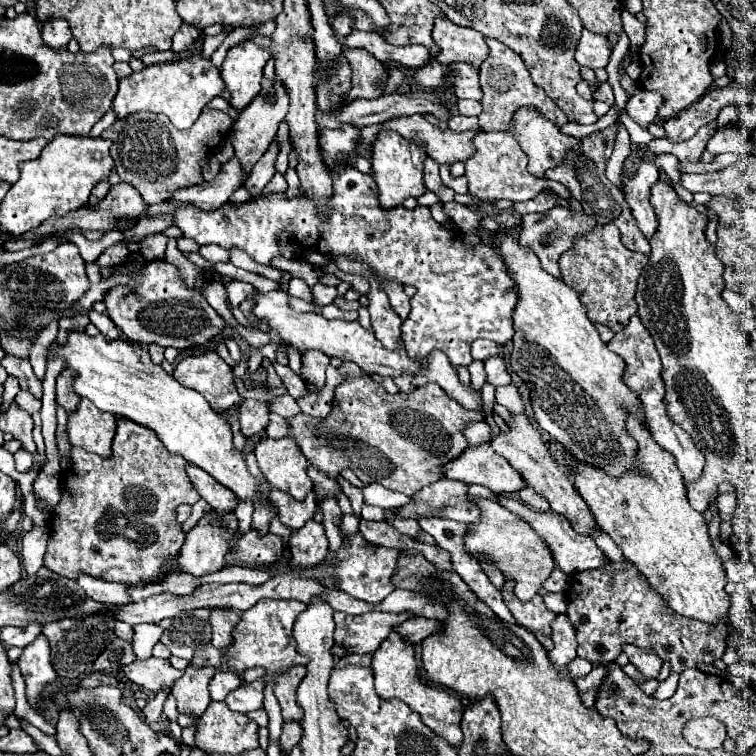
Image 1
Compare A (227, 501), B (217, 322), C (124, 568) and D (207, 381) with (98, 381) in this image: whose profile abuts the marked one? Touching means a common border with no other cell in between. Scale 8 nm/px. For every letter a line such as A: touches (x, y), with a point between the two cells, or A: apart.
A: touches (214, 479)
B: touches (139, 344)
C: touches (155, 436)
D: touches (200, 395)

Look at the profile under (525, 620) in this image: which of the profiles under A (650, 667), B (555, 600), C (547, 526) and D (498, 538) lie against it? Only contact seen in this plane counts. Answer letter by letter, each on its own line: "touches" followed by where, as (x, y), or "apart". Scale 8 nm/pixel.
A: apart
B: touches (547, 607)
C: apart
D: touches (516, 595)

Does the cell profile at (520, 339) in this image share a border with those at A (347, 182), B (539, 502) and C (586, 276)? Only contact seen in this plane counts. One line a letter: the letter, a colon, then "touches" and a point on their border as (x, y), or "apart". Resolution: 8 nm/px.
A: touches (515, 290)
B: apart
C: touches (579, 298)

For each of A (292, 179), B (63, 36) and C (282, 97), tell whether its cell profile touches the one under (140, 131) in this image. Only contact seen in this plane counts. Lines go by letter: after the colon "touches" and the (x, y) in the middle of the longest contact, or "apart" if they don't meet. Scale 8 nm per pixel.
A: apart
B: apart
C: touches (228, 131)

